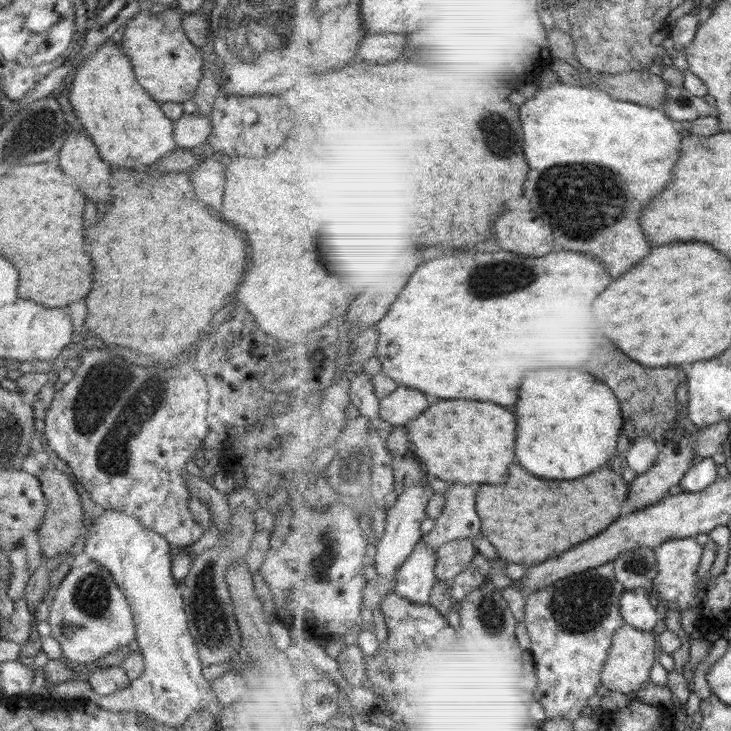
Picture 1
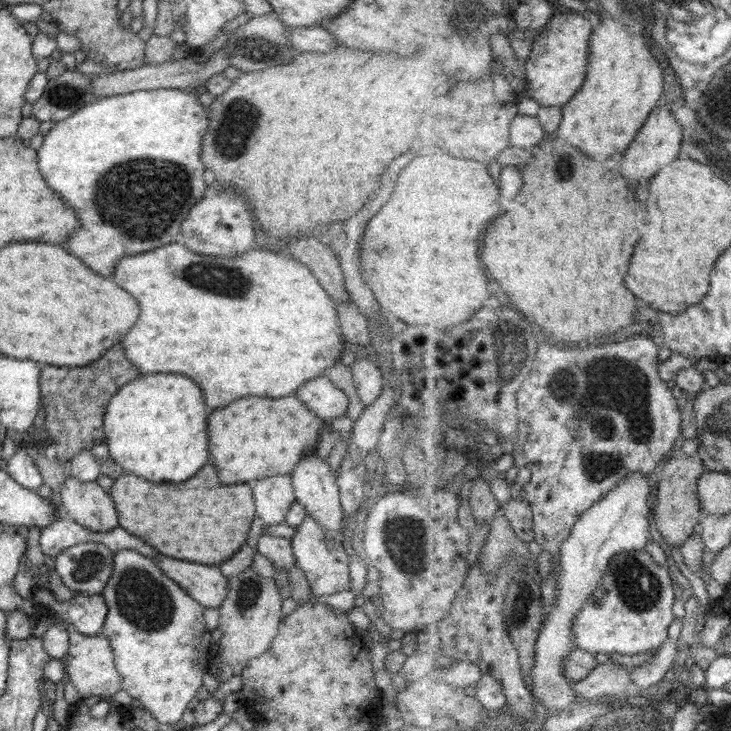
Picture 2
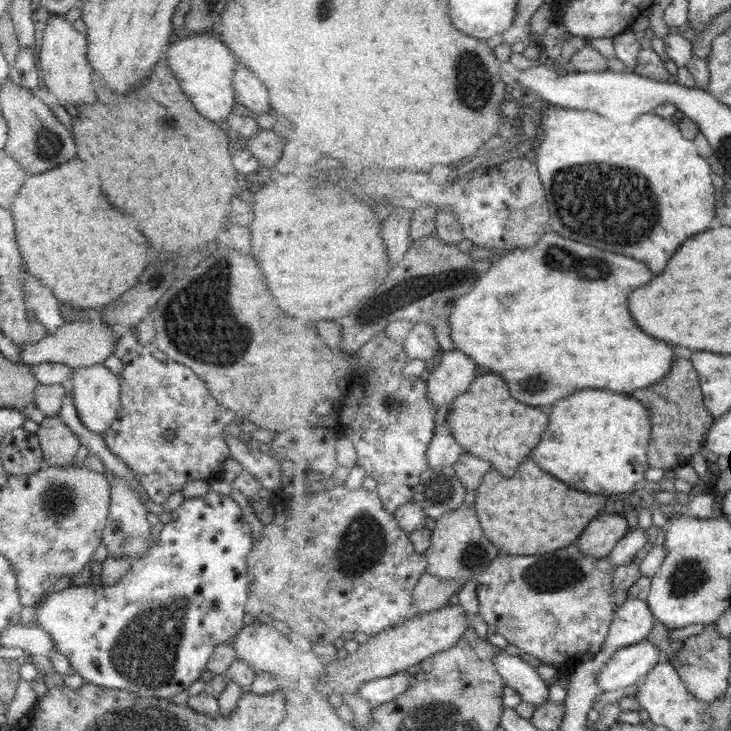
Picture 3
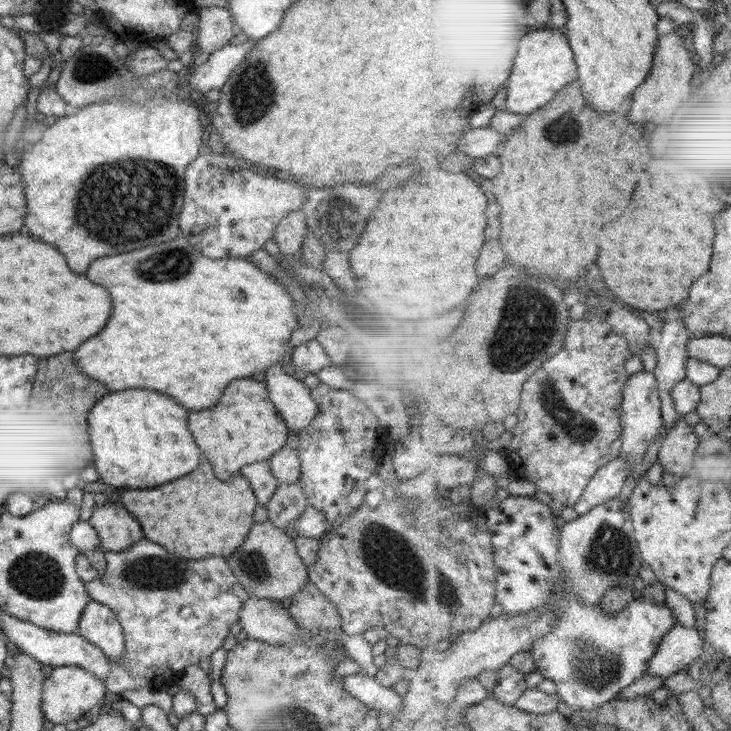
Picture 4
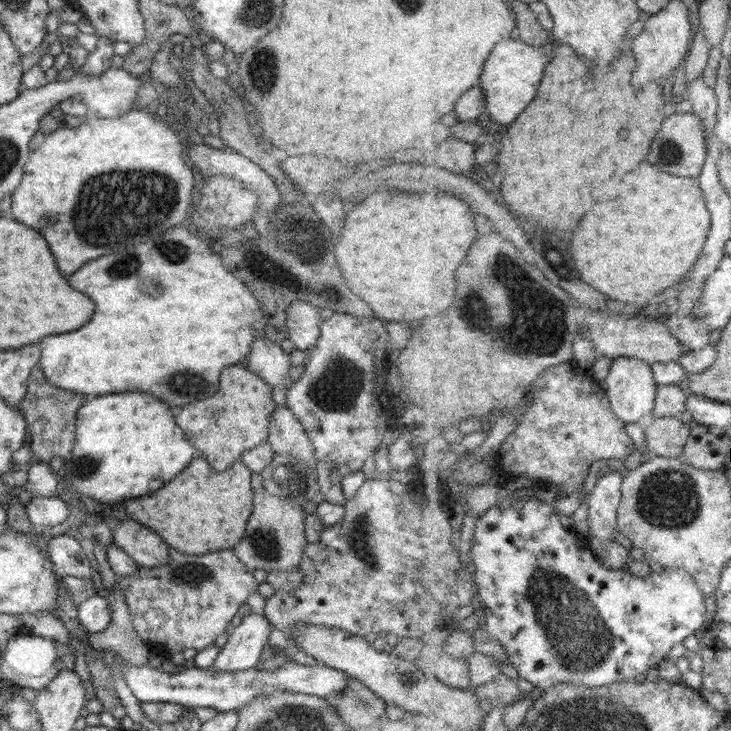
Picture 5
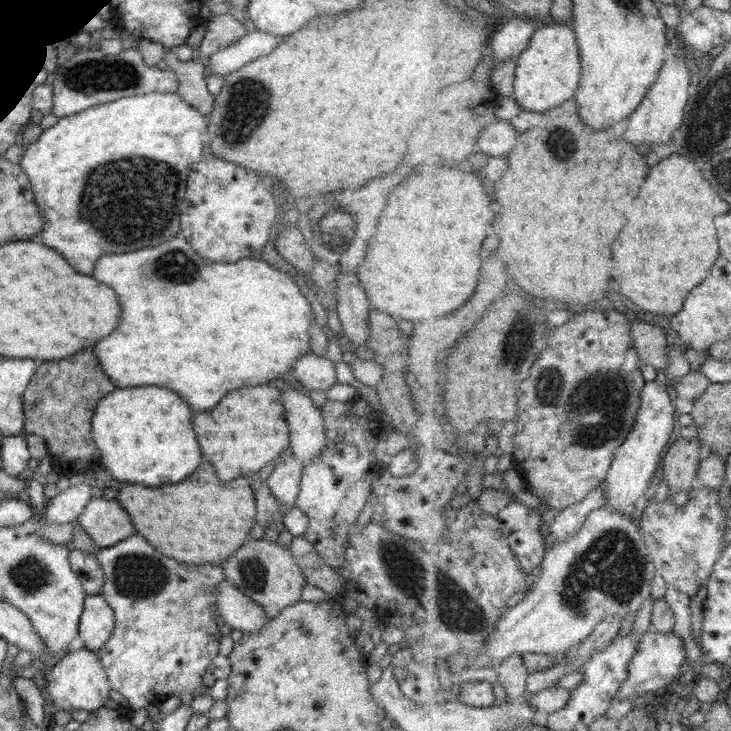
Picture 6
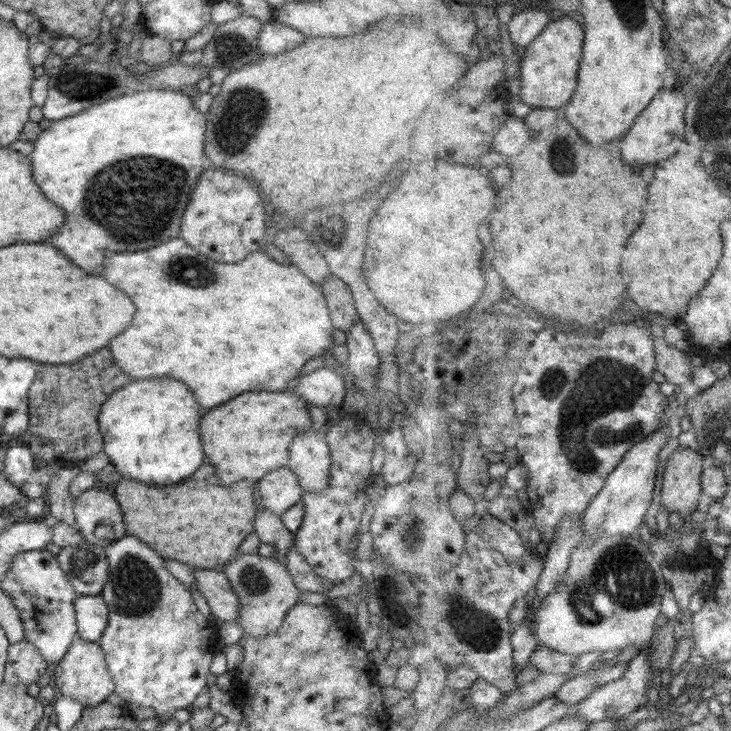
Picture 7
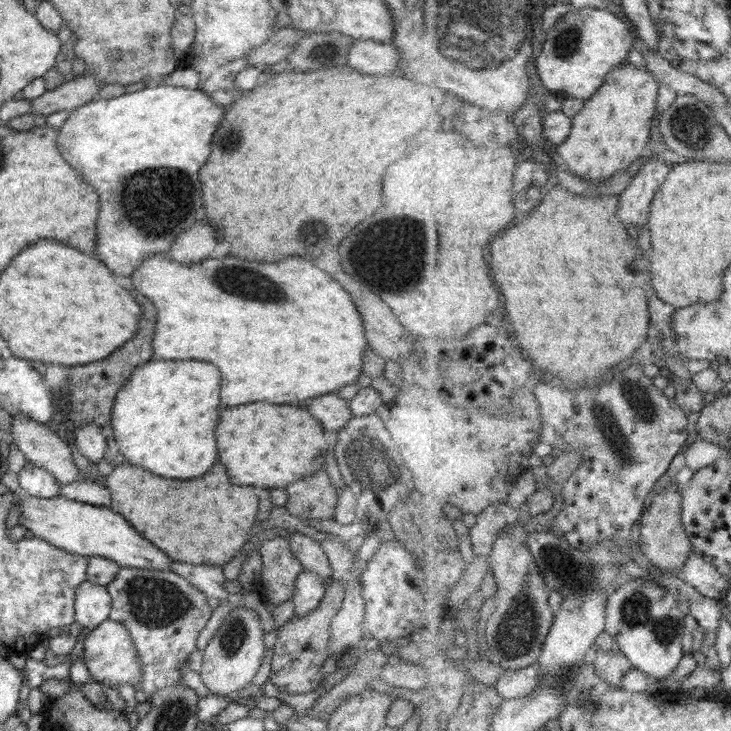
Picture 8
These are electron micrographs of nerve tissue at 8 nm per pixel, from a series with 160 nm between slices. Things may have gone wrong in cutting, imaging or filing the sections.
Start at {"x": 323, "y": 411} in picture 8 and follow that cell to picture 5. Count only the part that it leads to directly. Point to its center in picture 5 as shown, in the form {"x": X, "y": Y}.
{"x": 302, "y": 320}

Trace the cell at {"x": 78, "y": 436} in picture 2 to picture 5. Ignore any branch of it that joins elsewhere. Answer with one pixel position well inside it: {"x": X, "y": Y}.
{"x": 50, "y": 413}

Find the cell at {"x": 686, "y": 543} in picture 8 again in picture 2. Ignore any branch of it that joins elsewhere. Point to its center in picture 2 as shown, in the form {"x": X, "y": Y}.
{"x": 678, "y": 511}

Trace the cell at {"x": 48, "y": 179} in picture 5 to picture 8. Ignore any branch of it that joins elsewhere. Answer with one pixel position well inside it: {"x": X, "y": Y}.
{"x": 145, "y": 147}

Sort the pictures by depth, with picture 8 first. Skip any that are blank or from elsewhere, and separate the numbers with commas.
8, 1, 2, 7, 6, 4, 3, 5

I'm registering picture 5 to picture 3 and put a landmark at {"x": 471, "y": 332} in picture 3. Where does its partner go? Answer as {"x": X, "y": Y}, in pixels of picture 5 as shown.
{"x": 259, "y": 332}

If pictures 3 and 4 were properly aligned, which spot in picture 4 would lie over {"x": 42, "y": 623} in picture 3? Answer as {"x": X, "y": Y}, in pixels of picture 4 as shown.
{"x": 688, "y": 623}

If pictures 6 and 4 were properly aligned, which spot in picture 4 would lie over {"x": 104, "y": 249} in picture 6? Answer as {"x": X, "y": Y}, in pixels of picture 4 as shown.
{"x": 104, "y": 249}

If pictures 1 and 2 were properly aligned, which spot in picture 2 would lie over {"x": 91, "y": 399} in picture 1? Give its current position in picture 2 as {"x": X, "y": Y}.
{"x": 639, "y": 399}

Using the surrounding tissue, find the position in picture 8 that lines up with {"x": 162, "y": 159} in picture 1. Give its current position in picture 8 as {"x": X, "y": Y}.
{"x": 568, "y": 159}

